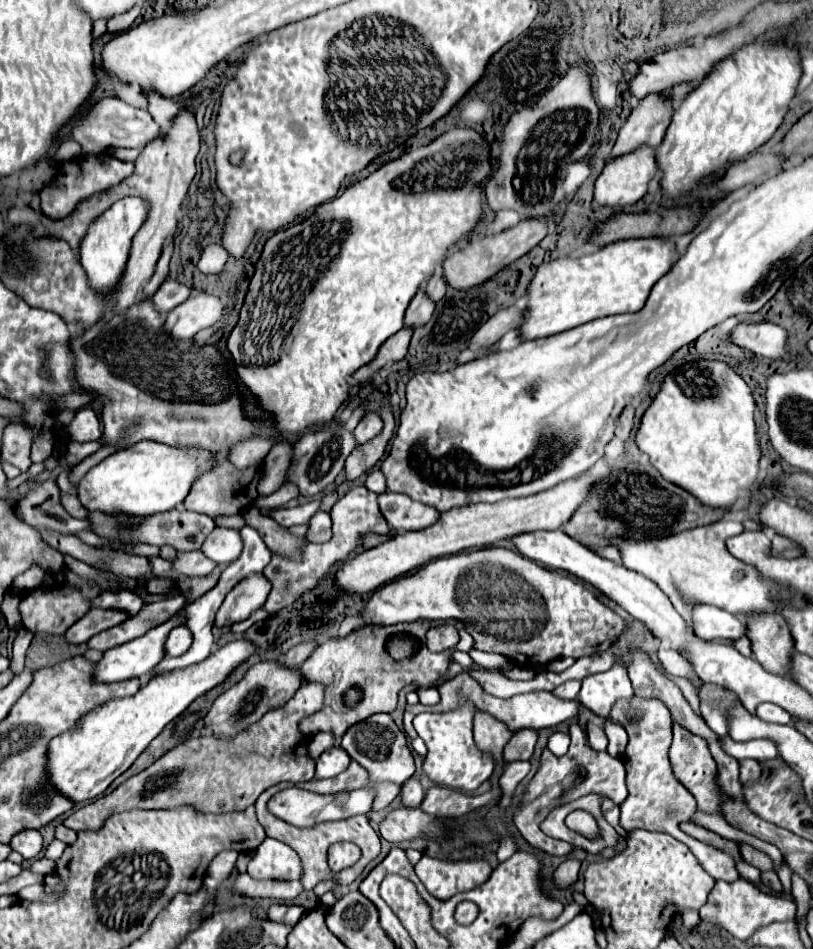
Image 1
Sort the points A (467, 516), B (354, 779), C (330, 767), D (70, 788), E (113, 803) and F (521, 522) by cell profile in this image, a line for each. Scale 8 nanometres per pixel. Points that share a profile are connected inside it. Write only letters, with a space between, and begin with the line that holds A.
A F
B
C
D
E

